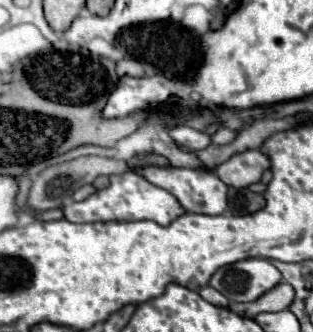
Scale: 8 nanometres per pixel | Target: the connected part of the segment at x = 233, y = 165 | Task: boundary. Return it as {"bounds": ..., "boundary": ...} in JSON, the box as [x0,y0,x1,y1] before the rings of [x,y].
{"bounds":[215,150,269,188],"boundary":[[[245,150],[243,154],[235,154],[235,156],[231,156],[227,162],[223,162],[221,166],[217,166],[217,168],[215,168],[215,174],[217,174],[227,186],[247,188],[249,184],[259,182],[263,170],[267,170],[267,168],[269,168],[269,158],[267,158],[261,150]]]}

